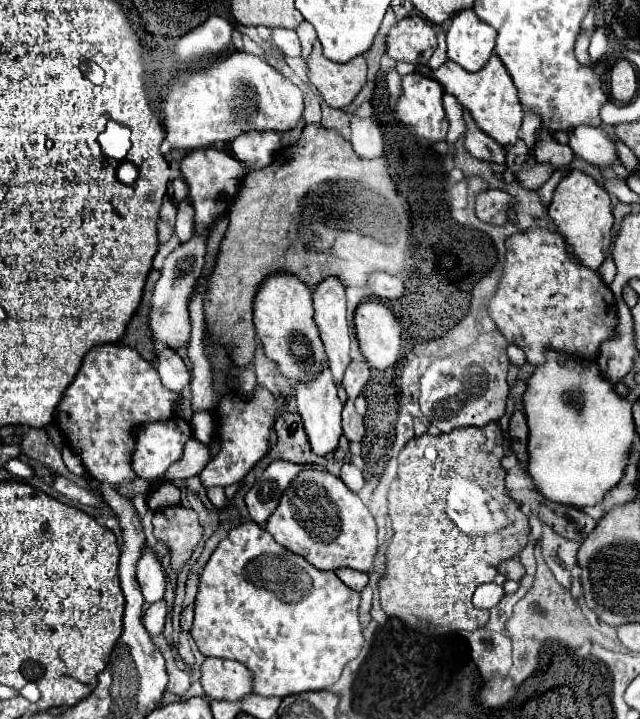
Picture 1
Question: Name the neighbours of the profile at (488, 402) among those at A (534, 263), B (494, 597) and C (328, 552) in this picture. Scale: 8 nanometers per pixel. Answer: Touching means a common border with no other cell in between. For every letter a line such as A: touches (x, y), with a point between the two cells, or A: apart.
A: touches (503, 336)
B: apart
C: apart

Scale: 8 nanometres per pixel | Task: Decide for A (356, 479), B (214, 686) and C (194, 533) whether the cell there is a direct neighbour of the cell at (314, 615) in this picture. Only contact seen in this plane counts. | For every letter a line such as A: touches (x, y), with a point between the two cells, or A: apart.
A: apart
B: touches (237, 661)
C: apart

